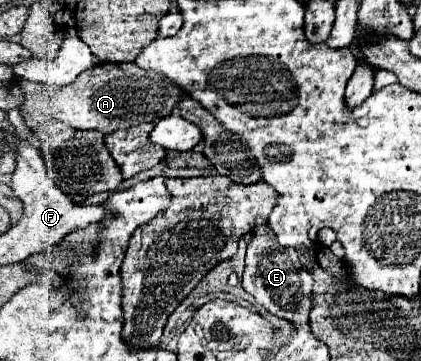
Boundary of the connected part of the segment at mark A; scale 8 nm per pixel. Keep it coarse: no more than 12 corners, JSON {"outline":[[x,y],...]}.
{"outline":[[135,63],[65,87],[17,79],[31,131],[51,117],[109,135],[157,123],[187,95]]}

